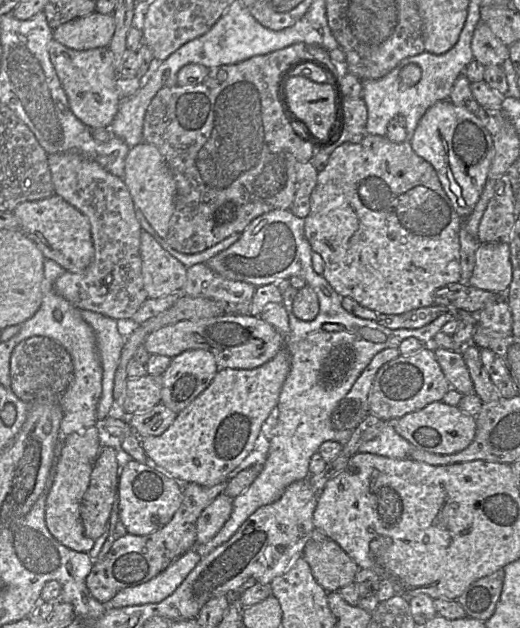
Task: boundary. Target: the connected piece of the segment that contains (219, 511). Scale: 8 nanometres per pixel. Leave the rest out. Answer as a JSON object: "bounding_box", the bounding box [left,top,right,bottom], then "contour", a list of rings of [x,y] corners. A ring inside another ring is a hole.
{"bounding_box":[196,493,232,544],"contour":[[[221,493],[201,512],[196,526],[197,544],[208,542],[220,531],[230,517],[232,503],[231,497]]]}

